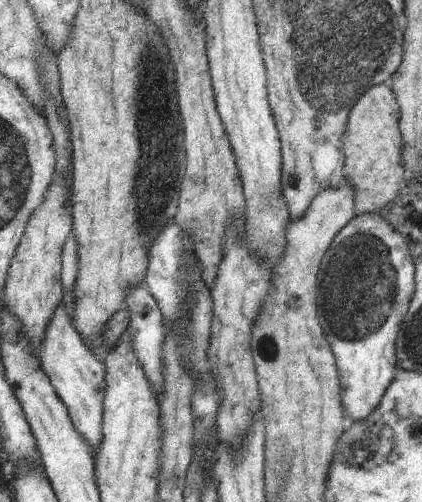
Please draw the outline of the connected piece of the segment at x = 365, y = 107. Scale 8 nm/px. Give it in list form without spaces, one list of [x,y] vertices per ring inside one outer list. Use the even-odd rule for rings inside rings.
[[[379,84],[369,88],[349,110],[347,128],[341,140],[341,154],[345,156],[343,176],[345,186],[353,190],[355,216],[377,214],[387,202],[395,200],[399,194],[399,184],[405,176],[401,168],[401,134],[399,134],[399,106],[395,102],[393,90],[389,84]]]

